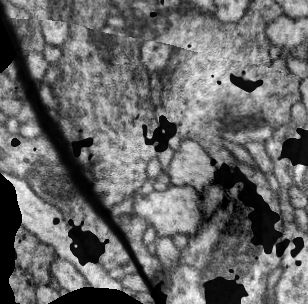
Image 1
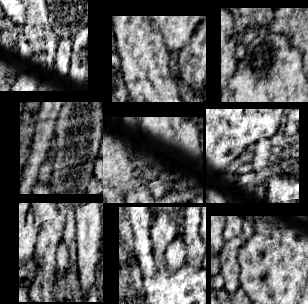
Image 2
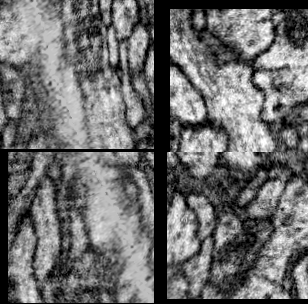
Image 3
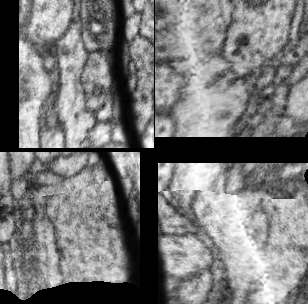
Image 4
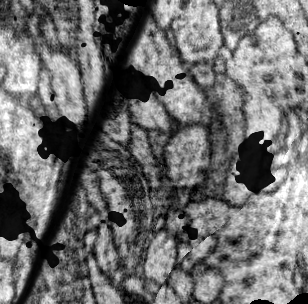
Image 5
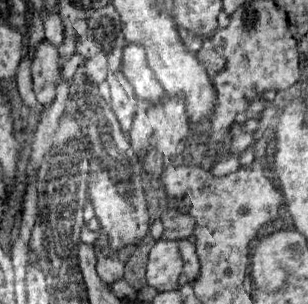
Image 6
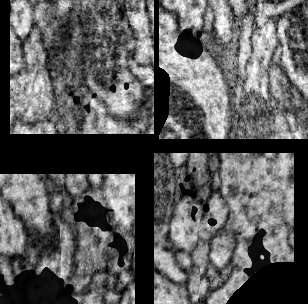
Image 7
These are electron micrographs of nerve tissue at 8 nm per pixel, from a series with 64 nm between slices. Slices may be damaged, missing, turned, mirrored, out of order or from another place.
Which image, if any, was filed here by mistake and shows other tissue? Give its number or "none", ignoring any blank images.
1

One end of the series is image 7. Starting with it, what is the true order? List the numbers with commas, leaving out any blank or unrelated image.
7, 5, 6, 2, 3, 4

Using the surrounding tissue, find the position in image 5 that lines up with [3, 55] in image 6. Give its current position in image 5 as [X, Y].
[20, 73]

